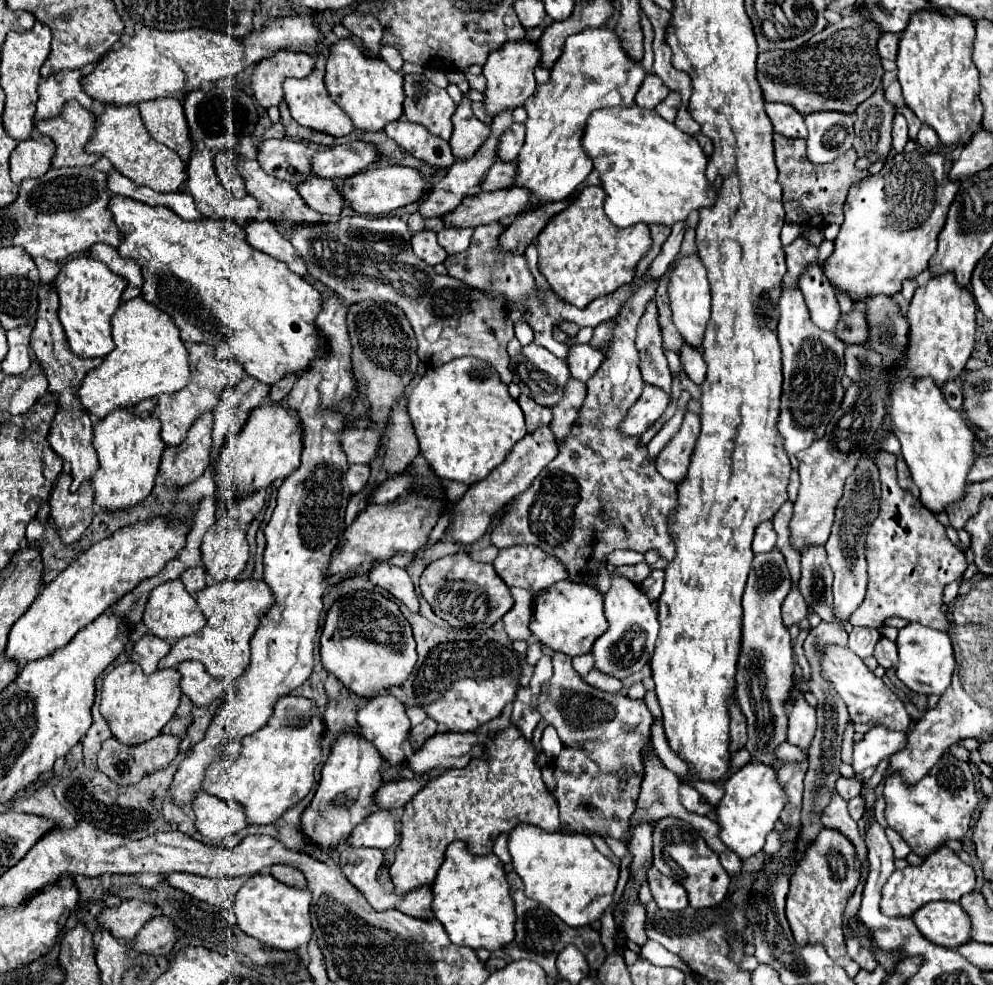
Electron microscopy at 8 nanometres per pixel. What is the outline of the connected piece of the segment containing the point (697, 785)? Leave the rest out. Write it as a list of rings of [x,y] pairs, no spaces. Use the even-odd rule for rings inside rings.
[[[694,779],[694,781],[690,781],[690,783],[692,783],[692,787],[694,787],[694,789],[698,789],[698,793],[700,793],[700,795],[704,795],[704,797],[708,799],[708,803],[710,803],[710,805],[718,807],[718,803],[722,801],[722,787],[720,787],[720,785],[702,783],[702,781],[698,781],[698,779]]]

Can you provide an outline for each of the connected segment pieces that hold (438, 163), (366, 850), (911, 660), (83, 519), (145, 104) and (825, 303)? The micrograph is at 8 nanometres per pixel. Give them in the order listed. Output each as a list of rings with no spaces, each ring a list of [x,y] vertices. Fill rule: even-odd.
[[[400,117],[394,123],[388,123],[384,131],[388,133],[390,139],[402,145],[408,153],[412,153],[414,157],[434,167],[450,167],[454,163],[454,155],[450,151],[448,141],[438,139],[436,135],[430,135],[426,127],[418,123],[410,123],[406,117]]]
[[[346,847],[340,851],[340,867],[346,879],[362,891],[362,895],[370,901],[376,911],[394,909],[401,896],[395,893],[384,893],[380,883],[376,881],[376,873],[384,863],[382,849],[370,847]]]
[[[908,623],[898,631],[898,655],[900,663],[896,665],[898,679],[912,689],[914,693],[922,695],[942,695],[950,685],[950,677],[956,669],[952,639],[946,631],[938,631],[932,627],[922,627],[920,623]]]
[[[62,473],[50,495],[50,517],[56,525],[62,543],[66,545],[76,543],[90,527],[94,517],[92,485],[82,483],[76,493],[70,493],[70,483],[72,479]]]
[[[162,97],[152,101],[142,101],[138,103],[138,109],[152,139],[170,147],[188,163],[190,137],[182,103],[172,97]]]
[[[820,265],[808,267],[800,277],[800,291],[804,295],[810,319],[816,327],[828,333],[836,333],[836,323],[840,319],[840,307],[836,301],[836,291],[828,283]]]

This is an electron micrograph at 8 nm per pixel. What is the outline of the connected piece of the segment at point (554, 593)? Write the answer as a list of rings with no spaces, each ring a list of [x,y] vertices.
[[[558,581],[550,585],[550,589],[546,587],[546,591],[540,591],[534,597],[530,633],[554,651],[562,651],[570,657],[586,655],[592,649],[592,643],[598,639],[598,635],[602,635],[608,627],[602,603],[604,595],[598,593],[594,587],[588,587],[586,583]]]

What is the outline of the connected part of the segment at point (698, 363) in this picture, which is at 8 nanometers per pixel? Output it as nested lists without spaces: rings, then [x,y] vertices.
[[[684,345],[682,353],[680,353],[680,359],[682,359],[682,365],[684,365],[684,371],[686,371],[688,379],[696,385],[702,385],[704,377],[706,377],[706,363],[704,363],[702,353],[698,349],[690,347],[690,345]]]

